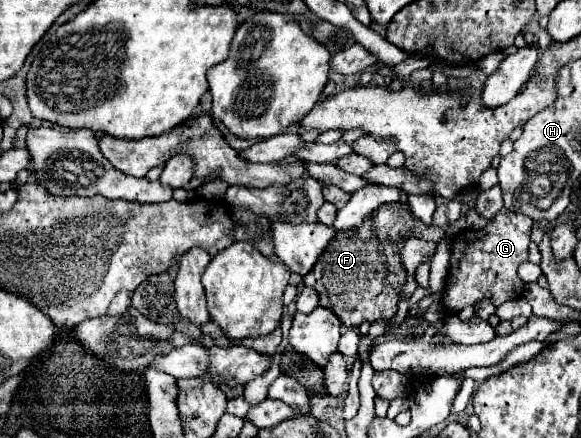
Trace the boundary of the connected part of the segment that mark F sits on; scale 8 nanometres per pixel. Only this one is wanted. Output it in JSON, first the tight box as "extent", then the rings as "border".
{"extent":[303,218,405,328],"border":[[[367,218],[359,230],[339,232],[329,248],[321,254],[313,270],[303,276],[305,286],[311,286],[319,292],[321,306],[335,312],[347,328],[359,326],[365,320],[377,322],[393,318],[397,312],[397,288],[405,282],[405,270],[397,256],[403,240],[395,244],[379,242],[371,234],[371,224],[371,218]]]}

